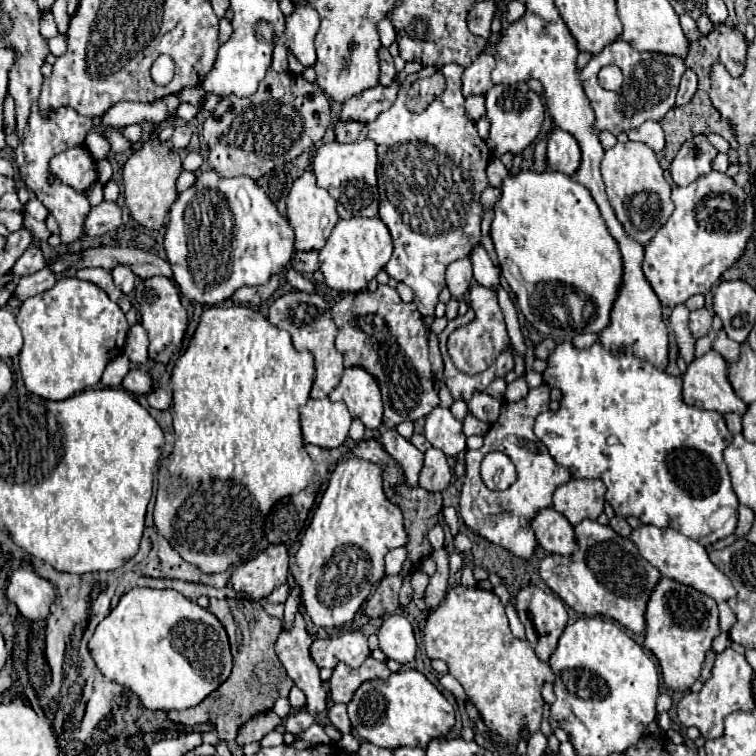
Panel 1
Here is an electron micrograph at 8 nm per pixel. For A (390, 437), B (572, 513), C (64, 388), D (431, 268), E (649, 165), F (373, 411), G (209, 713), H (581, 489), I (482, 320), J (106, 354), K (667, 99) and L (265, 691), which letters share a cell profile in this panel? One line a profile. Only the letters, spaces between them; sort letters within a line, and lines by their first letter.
A
B H
C J
D
E
F
G L
I
K

